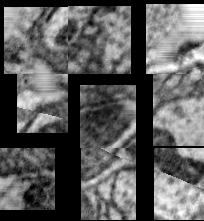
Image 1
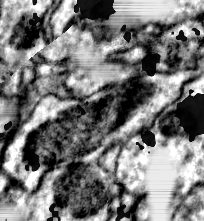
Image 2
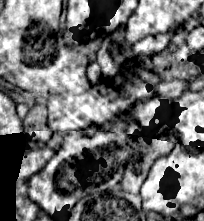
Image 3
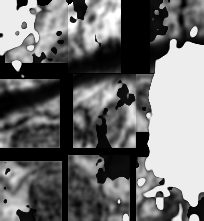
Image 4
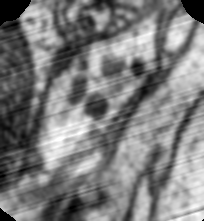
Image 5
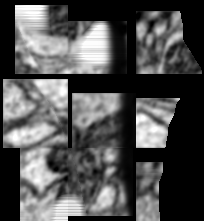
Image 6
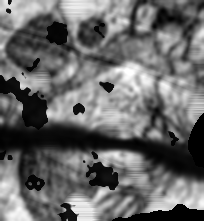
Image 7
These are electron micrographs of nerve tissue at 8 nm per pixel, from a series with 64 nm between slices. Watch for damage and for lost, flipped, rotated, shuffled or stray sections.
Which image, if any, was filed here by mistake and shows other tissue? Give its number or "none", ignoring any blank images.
5

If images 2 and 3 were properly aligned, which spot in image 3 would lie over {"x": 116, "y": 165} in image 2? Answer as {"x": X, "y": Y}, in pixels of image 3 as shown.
{"x": 144, "y": 188}

